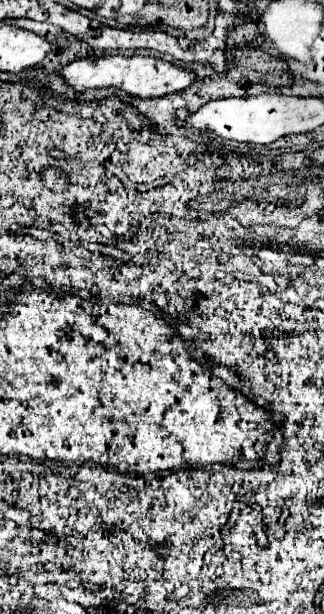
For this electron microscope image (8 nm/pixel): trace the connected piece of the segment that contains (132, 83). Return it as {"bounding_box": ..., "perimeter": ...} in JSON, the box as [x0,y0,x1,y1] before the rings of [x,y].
{"bounding_box":[58,57,196,99],"perimeter":[[[88,57],[88,59],[78,59],[68,63],[58,71],[58,75],[68,83],[68,87],[74,93],[84,93],[88,89],[106,89],[106,87],[116,87],[122,89],[134,97],[142,99],[156,99],[164,97],[170,93],[178,93],[186,87],[190,87],[196,81],[196,75],[190,71],[184,71],[164,59],[156,57]]]}

